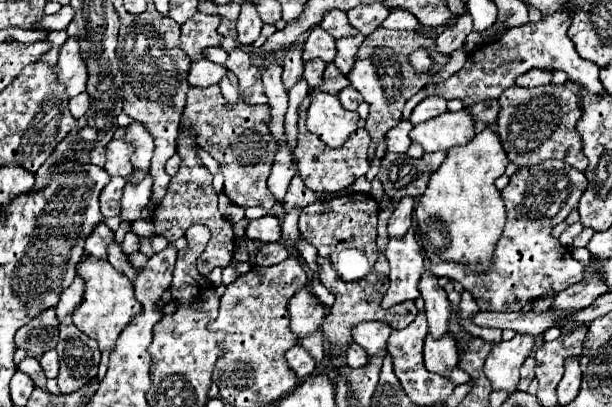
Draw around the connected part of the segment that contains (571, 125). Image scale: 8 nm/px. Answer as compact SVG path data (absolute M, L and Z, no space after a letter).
M565 82L561 86L549 84L543 88L511 86L499 96L499 104L497 136L513 164L521 168L541 164L547 158L559 158L579 172L587 170L589 160L581 150L581 136L577 134L577 118L581 118L581 88L575 82Z

